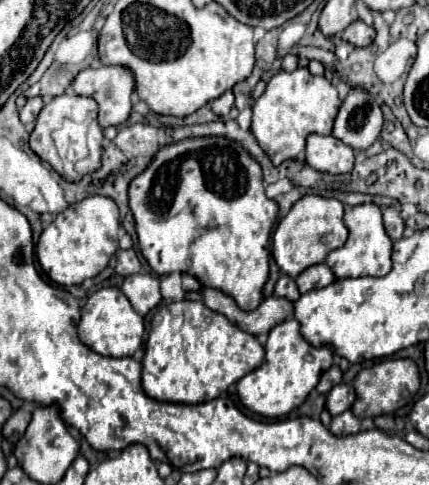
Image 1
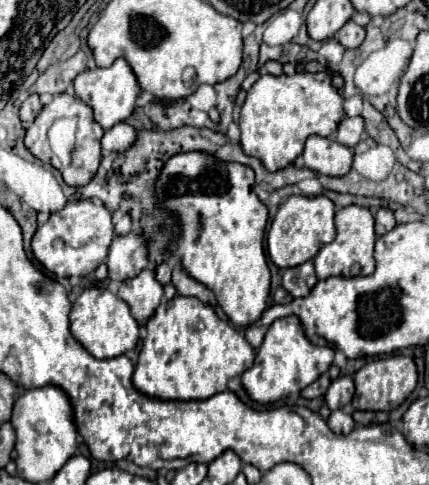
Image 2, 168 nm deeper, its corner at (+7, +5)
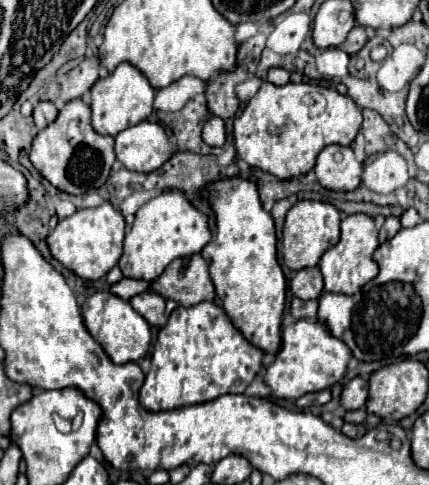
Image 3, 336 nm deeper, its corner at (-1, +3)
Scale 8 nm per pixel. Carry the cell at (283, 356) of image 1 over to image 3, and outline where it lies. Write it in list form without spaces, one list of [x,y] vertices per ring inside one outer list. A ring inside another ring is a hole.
[[[298,320],[296,324],[282,330],[282,348],[276,354],[276,360],[266,370],[264,380],[272,388],[272,396],[296,400],[308,392],[320,392],[340,382],[346,374],[350,358],[352,352],[348,350],[348,346],[338,338],[332,338],[332,334],[328,334],[328,330],[320,326],[320,322]]]

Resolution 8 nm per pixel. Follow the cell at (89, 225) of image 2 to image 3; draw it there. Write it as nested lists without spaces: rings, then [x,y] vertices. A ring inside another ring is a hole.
[[[102,202],[96,208],[76,210],[72,216],[58,222],[58,226],[48,236],[48,248],[52,256],[62,262],[68,270],[84,280],[98,280],[106,276],[122,256],[122,240],[124,240],[124,218],[110,204]]]

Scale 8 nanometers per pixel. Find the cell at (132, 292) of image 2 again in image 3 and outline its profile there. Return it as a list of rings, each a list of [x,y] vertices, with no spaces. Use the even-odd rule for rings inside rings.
[[[142,292],[142,294],[136,294],[130,300],[130,304],[138,314],[142,314],[146,318],[148,324],[152,324],[152,326],[164,326],[166,324],[166,316],[164,316],[166,300],[162,296],[152,294],[152,292]]]

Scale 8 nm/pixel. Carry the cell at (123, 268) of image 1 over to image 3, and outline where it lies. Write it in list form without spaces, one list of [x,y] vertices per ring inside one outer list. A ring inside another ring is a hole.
[[[166,190],[150,198],[136,212],[134,224],[126,232],[124,254],[118,266],[126,278],[150,282],[158,278],[164,272],[164,268],[176,258],[184,260],[186,264],[194,254],[198,254],[210,242],[210,238],[212,234],[208,228],[208,216],[196,210],[182,190]]]

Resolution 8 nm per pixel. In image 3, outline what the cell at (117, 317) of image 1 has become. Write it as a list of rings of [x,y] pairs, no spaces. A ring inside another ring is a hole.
[[[96,292],[84,302],[82,318],[92,338],[104,348],[104,352],[110,356],[114,364],[138,362],[142,356],[146,356],[152,338],[150,324],[140,314],[136,314],[136,310],[132,310],[132,306],[122,298],[110,292]]]

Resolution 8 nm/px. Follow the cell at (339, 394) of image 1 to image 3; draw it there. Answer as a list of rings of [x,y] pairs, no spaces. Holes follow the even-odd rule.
[[[356,376],[350,380],[342,390],[342,408],[344,410],[358,410],[364,408],[368,400],[368,380],[362,376]]]

